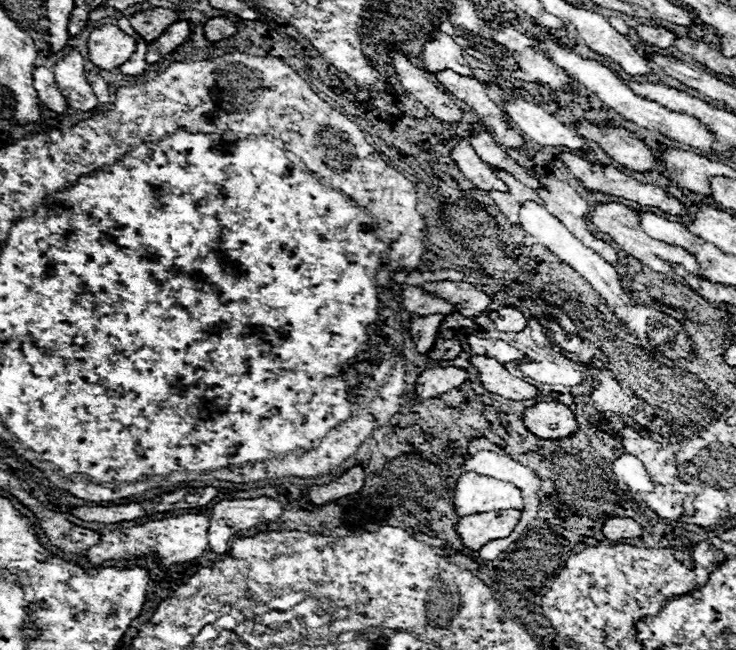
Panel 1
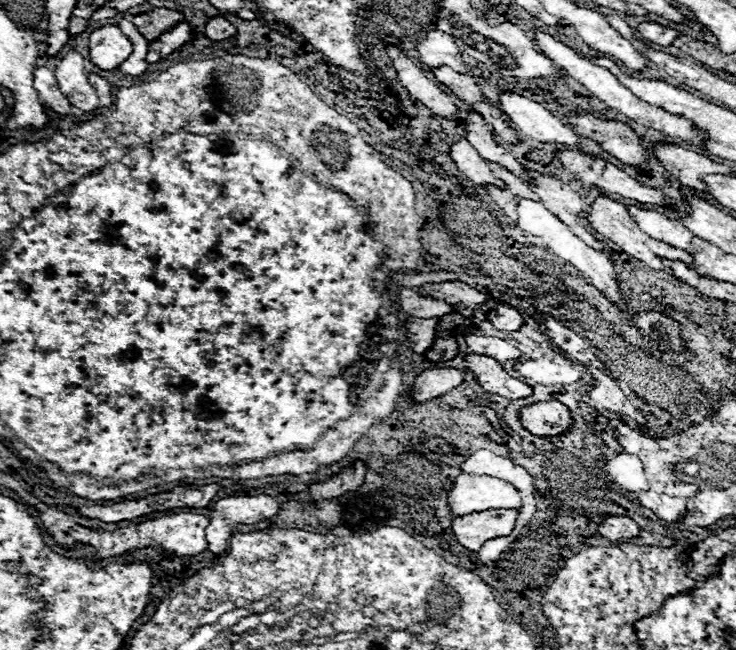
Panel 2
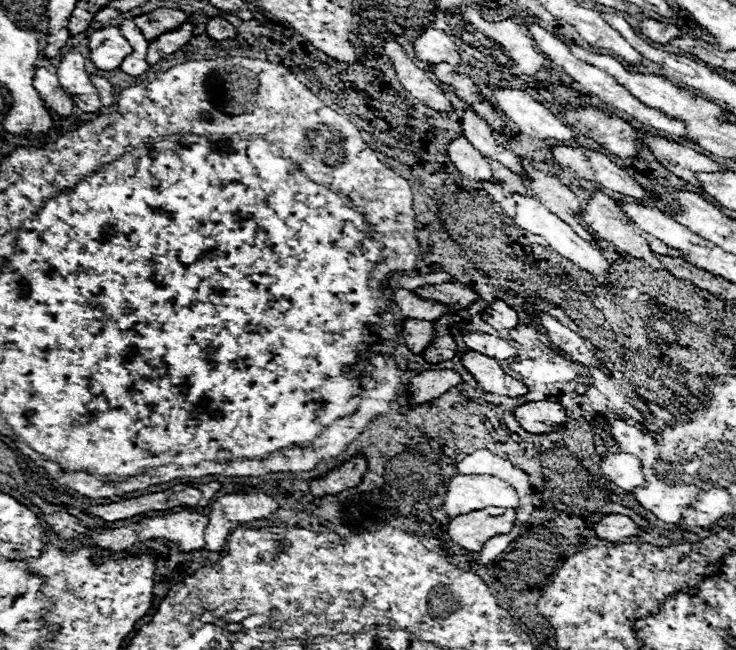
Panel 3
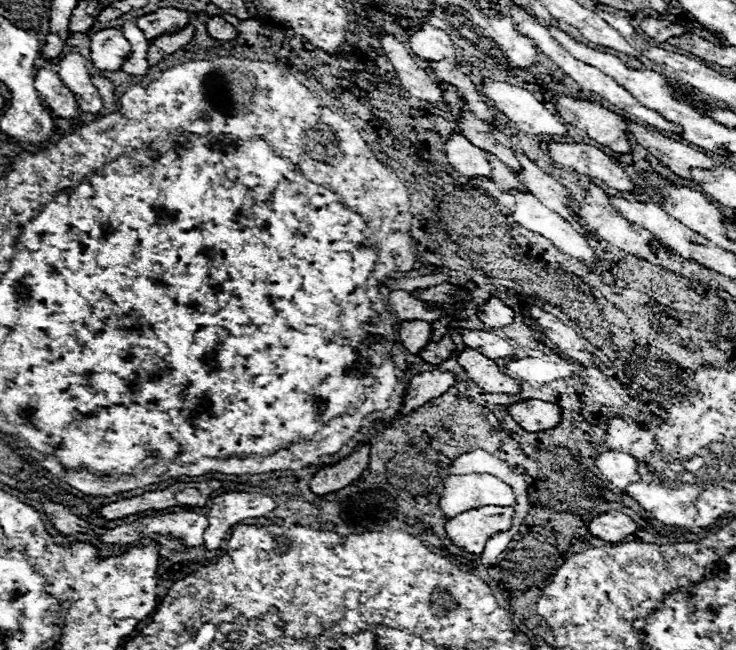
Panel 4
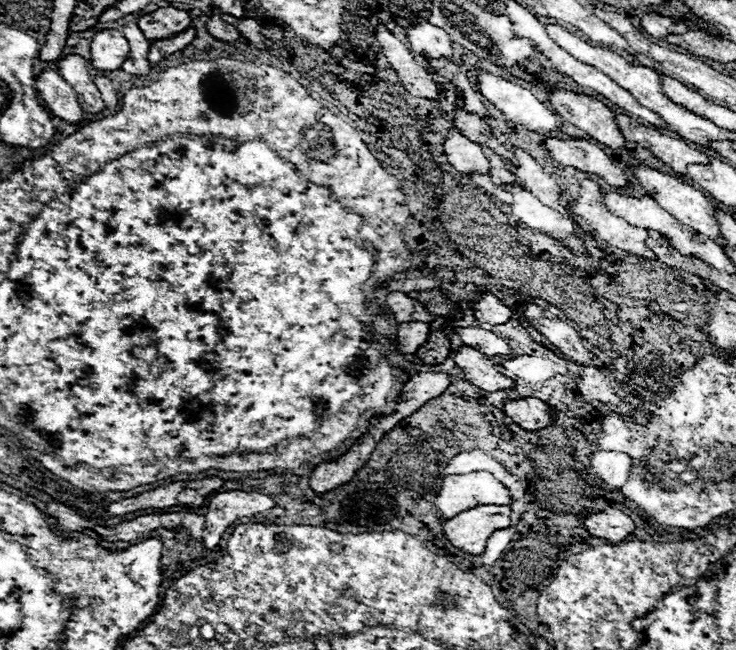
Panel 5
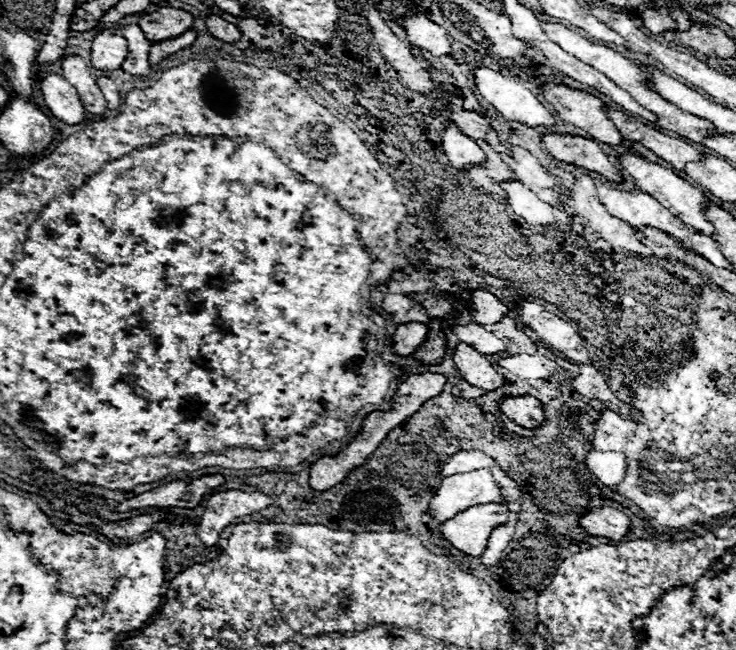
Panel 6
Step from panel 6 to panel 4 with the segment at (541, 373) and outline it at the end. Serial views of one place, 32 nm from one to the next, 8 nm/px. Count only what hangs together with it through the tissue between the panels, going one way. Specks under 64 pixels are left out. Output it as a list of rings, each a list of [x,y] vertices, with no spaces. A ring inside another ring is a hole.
[[[526,356],[526,358],[516,358],[506,362],[506,368],[526,382],[540,382],[540,384],[556,378],[572,376],[572,362],[562,358],[556,358],[556,364],[554,364],[548,358]]]

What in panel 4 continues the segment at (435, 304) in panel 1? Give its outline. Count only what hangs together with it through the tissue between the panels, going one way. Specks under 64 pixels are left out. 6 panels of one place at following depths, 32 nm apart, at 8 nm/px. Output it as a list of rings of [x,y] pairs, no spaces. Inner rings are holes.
[[[402,290],[390,292],[388,302],[390,302],[390,306],[394,308],[394,312],[396,312],[396,316],[398,316],[400,322],[406,322],[406,320],[434,322],[434,320],[440,318],[440,312],[432,310],[430,304],[426,304],[426,302],[422,302],[422,300],[416,300],[416,298],[412,298],[408,292],[402,292]]]

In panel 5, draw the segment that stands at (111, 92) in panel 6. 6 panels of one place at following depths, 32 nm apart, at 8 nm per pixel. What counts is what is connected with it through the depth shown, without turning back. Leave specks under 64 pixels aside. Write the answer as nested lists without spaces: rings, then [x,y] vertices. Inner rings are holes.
[[[98,76],[94,78],[96,86],[100,88],[100,94],[104,96],[104,102],[106,102],[106,108],[114,110],[118,106],[118,94],[116,94],[116,86],[110,78],[104,78],[104,76]]]

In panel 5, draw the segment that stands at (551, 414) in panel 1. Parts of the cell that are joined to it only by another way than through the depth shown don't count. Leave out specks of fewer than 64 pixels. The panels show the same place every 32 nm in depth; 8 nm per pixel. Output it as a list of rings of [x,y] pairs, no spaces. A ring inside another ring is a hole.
[[[538,398],[506,400],[502,410],[506,412],[506,416],[510,416],[524,430],[540,430],[540,428],[550,424],[548,404],[544,404]]]

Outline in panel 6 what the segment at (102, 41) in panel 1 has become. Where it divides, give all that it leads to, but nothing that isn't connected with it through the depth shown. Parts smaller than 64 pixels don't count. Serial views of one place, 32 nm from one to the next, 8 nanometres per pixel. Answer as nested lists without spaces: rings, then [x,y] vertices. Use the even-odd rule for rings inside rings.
[[[104,30],[92,42],[92,66],[96,70],[118,70],[128,54],[122,30]]]

